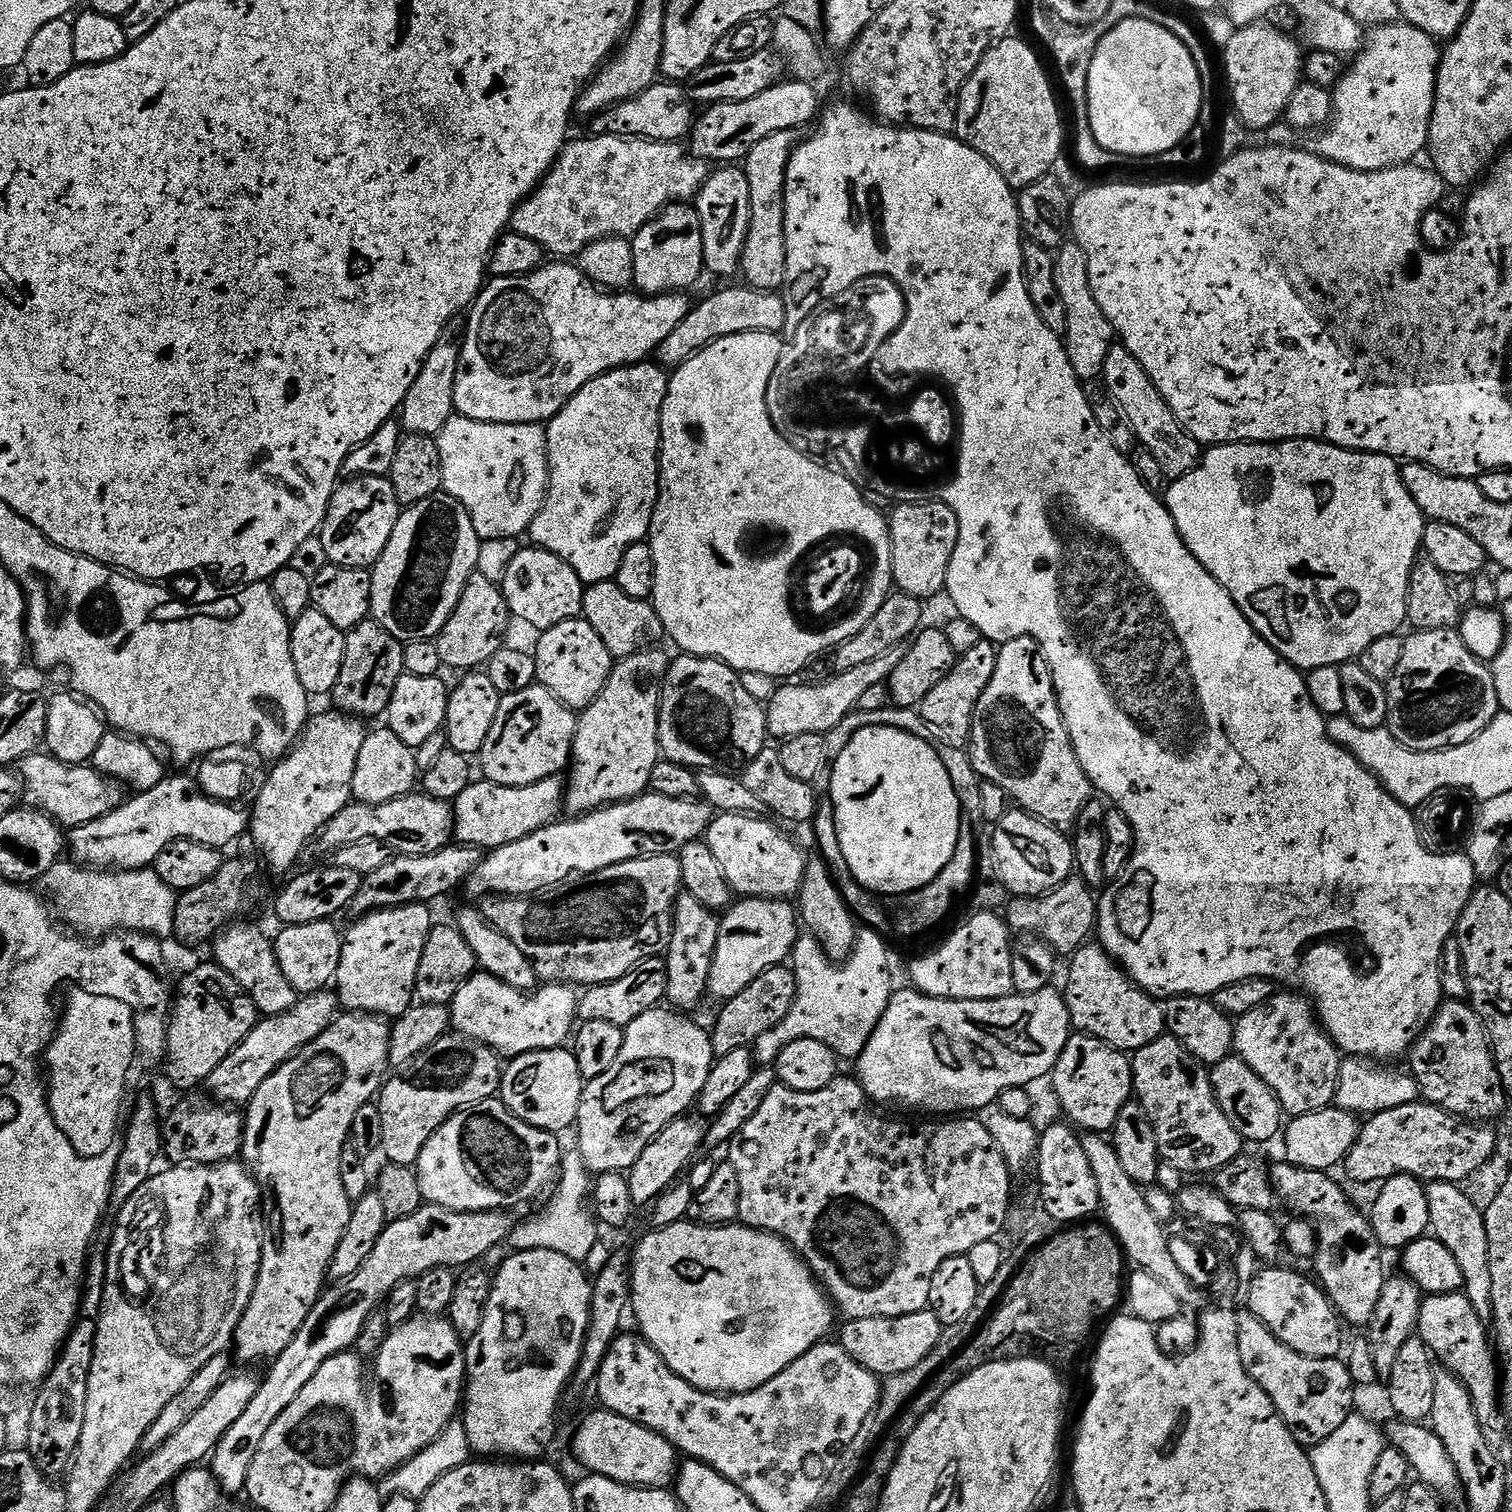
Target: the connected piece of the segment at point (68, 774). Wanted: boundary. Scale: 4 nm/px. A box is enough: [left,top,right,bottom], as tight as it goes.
[18,750,126,830]

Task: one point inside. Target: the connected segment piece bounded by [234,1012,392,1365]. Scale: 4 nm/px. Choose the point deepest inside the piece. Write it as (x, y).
(298, 1154)

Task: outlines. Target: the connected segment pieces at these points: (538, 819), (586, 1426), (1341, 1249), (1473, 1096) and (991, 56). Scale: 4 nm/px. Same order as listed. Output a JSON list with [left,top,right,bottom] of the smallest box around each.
[[454,776,566,850],[576,1410,678,1488],[1270,1162,1386,1326],[1411,999,1510,1122],[956,38,1064,190]]

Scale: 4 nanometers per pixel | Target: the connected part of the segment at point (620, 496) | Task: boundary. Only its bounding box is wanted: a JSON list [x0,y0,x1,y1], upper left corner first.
[531,362,669,586]

